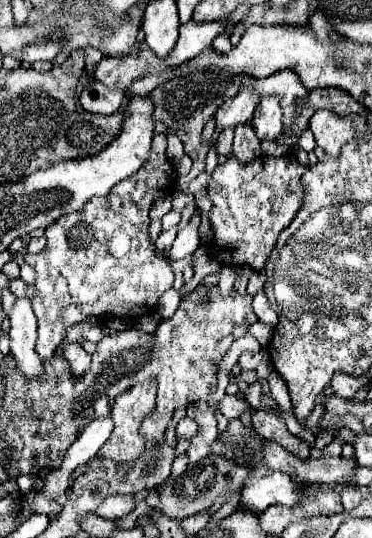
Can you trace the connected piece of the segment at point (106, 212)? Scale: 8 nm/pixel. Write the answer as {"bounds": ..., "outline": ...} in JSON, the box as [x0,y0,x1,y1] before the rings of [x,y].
{"bounds":[24,134,174,360],"outline":[[[158,134],[144,166],[122,180],[122,192],[94,196],[82,210],[58,218],[44,232],[46,248],[38,254],[24,254],[24,262],[36,270],[36,294],[31,302],[38,318],[36,352],[40,358],[46,360],[54,354],[70,326],[92,316],[138,318],[150,314],[158,298],[172,288],[170,262],[156,254],[148,236],[148,210],[154,200],[168,194],[164,190],[170,190],[174,180],[174,166],[166,158],[166,136]]]}

